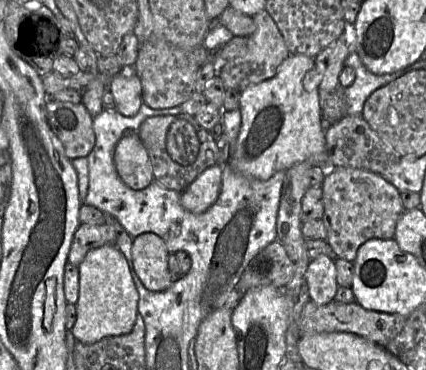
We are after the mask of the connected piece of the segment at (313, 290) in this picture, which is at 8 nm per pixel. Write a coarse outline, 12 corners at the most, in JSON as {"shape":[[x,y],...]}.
{"shape":[[311,260],[306,279],[311,301],[326,305],[339,288],[335,260]]}

